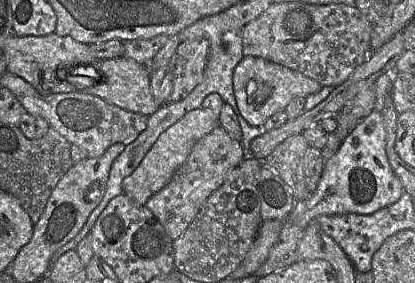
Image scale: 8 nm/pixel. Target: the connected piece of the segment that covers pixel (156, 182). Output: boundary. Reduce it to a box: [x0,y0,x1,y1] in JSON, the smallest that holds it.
[123,108,220,205]

